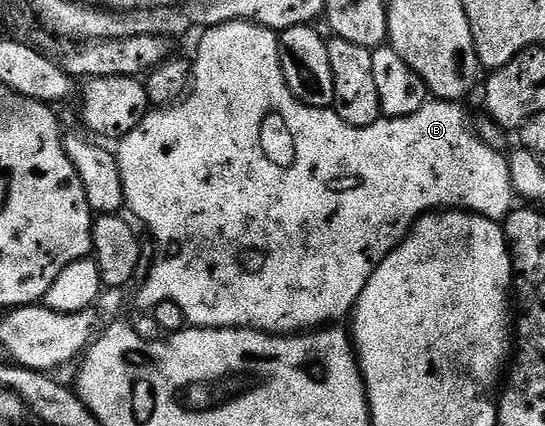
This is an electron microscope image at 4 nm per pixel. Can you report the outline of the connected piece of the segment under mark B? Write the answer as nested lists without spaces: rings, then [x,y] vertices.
[[[233,21],[207,28],[203,34],[194,58],[194,86],[180,102],[149,110],[144,120],[119,140],[120,151],[115,152],[127,210],[132,210],[156,238],[149,276],[136,291],[136,303],[140,309],[154,308],[162,301],[174,301],[193,327],[248,327],[251,331],[264,331],[268,335],[308,333],[351,316],[374,269],[378,269],[380,262],[409,235],[421,215],[451,209],[473,211],[487,219],[504,221],[512,214],[514,188],[509,160],[504,160],[497,148],[488,146],[480,138],[477,128],[468,120],[459,102],[429,101],[418,109],[418,113],[410,113],[401,119],[382,117],[374,125],[365,127],[346,125],[346,121],[342,121],[335,111],[299,103],[294,93],[290,93],[282,73],[277,32],[269,27],[259,27],[256,23]]]

